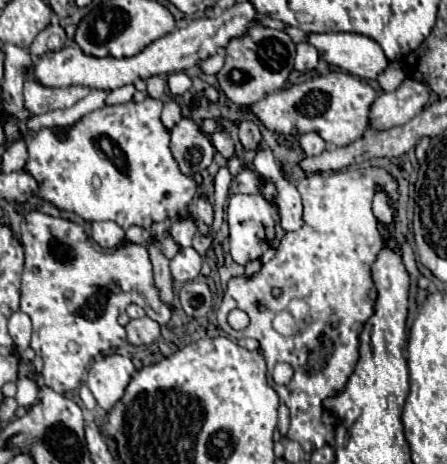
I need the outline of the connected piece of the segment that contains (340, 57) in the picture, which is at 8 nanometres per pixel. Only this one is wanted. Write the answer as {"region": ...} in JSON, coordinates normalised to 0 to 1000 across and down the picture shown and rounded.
{"region":[[[689,73],[689,95],[711,103],[716,125],[734,138],[814,172],[841,172],[841,164],[868,142],[868,125],[850,95],[810,73]]]}

